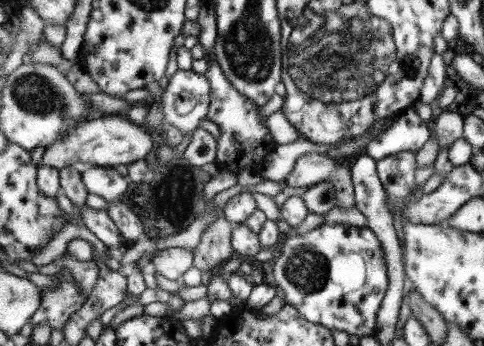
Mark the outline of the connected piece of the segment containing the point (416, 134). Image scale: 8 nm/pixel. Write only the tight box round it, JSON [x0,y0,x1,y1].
[364,106,433,160]

